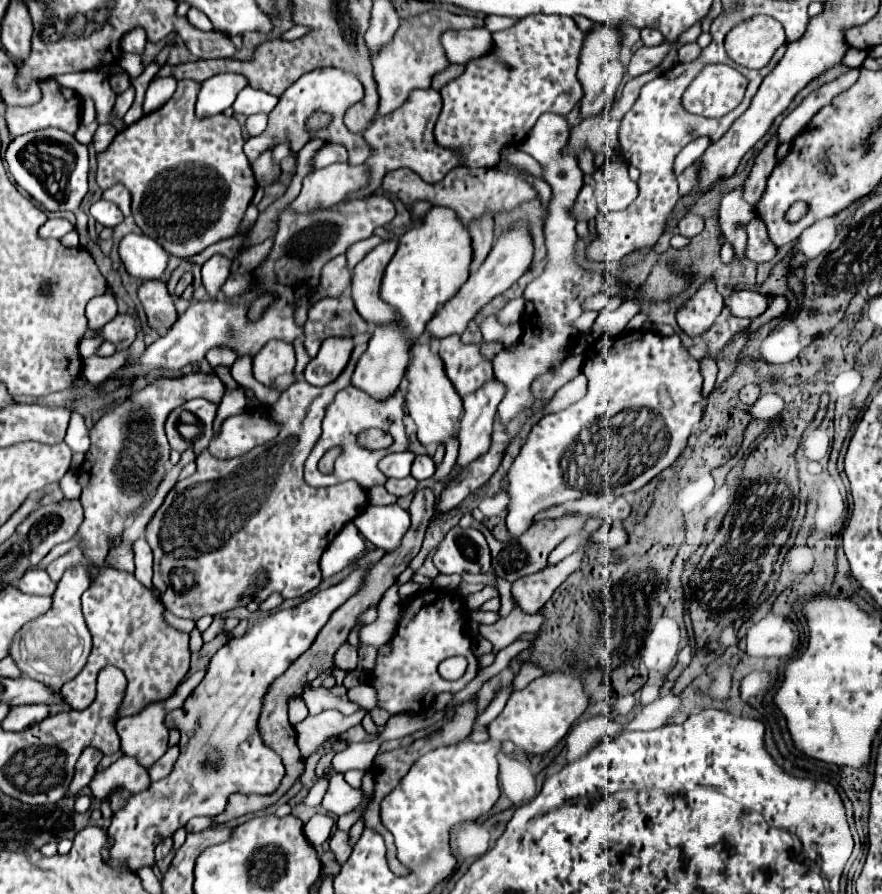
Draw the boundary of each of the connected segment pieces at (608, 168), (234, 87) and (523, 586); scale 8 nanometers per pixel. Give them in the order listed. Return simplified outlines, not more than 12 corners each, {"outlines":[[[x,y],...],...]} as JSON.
{"outlines":[[[627,164],[593,178],[599,210],[625,210],[639,194]],[[217,74],[203,82],[195,112],[221,114],[247,86],[241,74]],[[588,547],[513,584],[527,614],[551,598],[580,566]]]}

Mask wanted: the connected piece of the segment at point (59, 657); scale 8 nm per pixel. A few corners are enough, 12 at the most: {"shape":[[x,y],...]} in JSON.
{"shape":[[87,566],[65,570],[51,608],[13,636],[21,674],[53,688],[91,652]]}

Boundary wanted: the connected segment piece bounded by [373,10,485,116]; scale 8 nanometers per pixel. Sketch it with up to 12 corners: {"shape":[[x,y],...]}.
{"shape":[[429,10],[403,20],[373,56],[379,116],[429,88],[451,62],[441,34],[481,16]]}

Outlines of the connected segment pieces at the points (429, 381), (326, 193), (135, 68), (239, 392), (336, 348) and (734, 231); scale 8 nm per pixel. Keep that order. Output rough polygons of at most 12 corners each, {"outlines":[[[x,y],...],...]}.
{"outlines":[[[411,344],[405,406],[421,444],[457,434],[463,402],[429,344]],[[329,164],[303,178],[293,212],[331,208],[367,184],[367,168]],[[123,54],[119,64],[135,78],[143,72],[139,54]],[[243,386],[225,392],[215,432],[227,416],[241,414],[246,410],[247,400]],[[325,340],[307,364],[313,386],[333,382],[349,362],[353,340]],[[741,188],[721,202],[721,228],[735,256],[745,258],[745,226],[755,216]]]}

